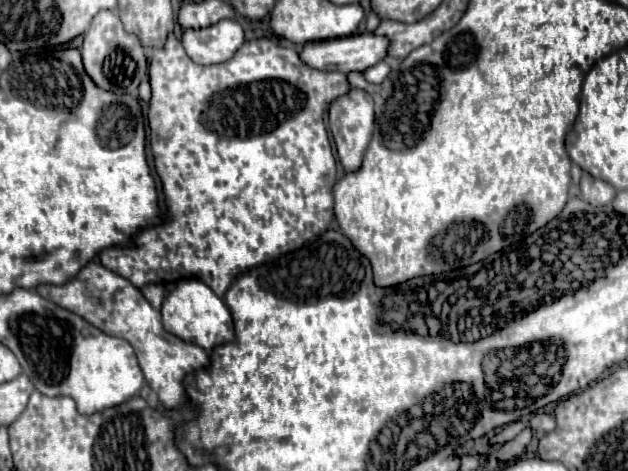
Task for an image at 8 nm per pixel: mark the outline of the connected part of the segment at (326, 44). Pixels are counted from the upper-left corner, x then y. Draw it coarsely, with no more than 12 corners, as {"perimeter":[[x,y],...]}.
{"perimeter":[[354,34],[304,44],[318,70],[364,72],[388,58],[390,40]]}

